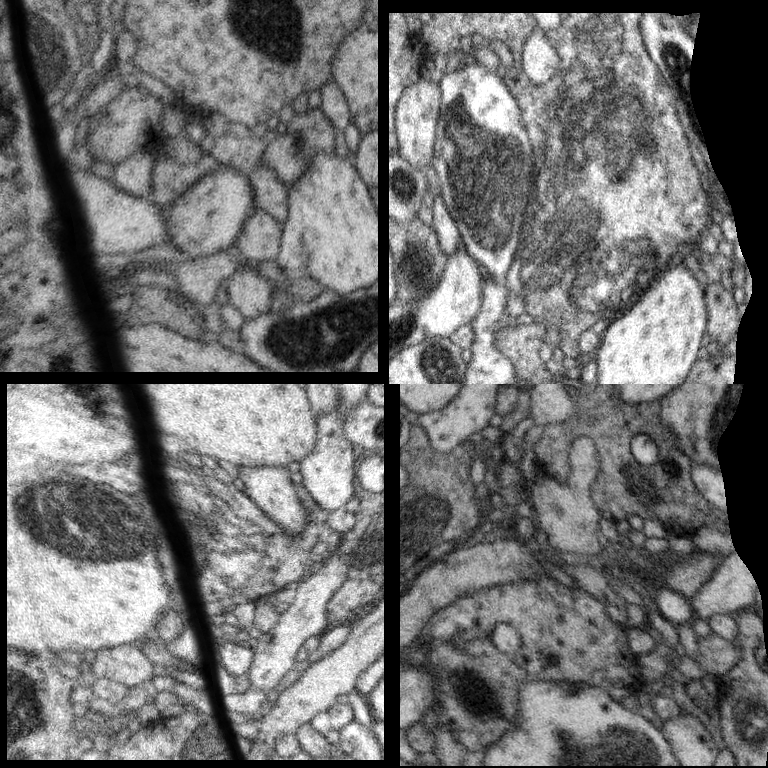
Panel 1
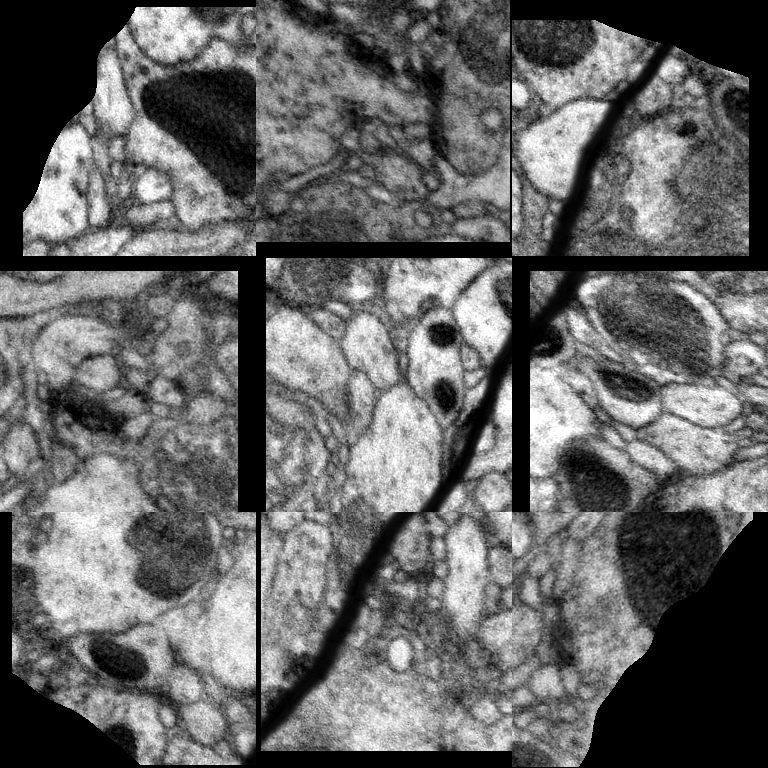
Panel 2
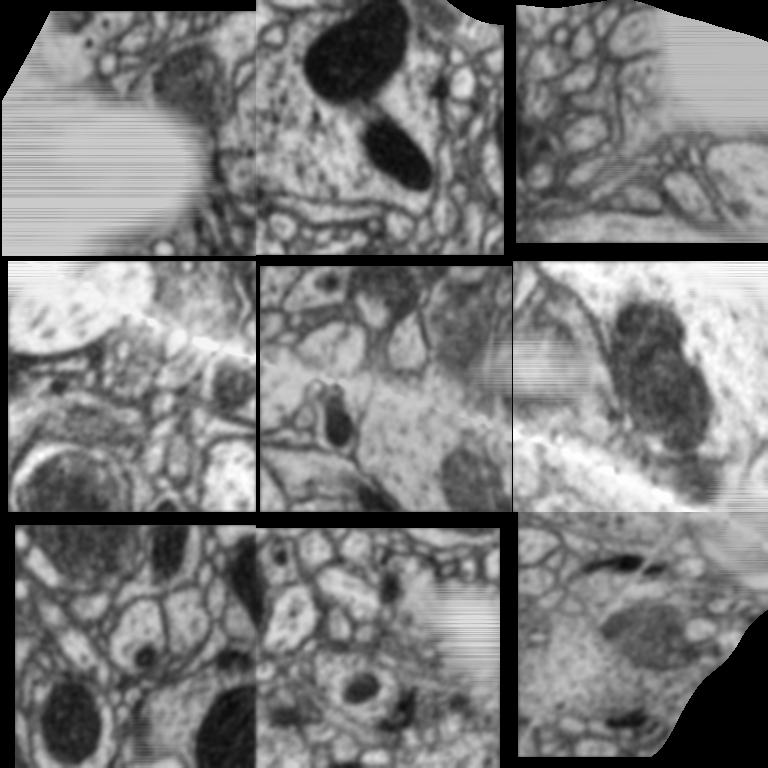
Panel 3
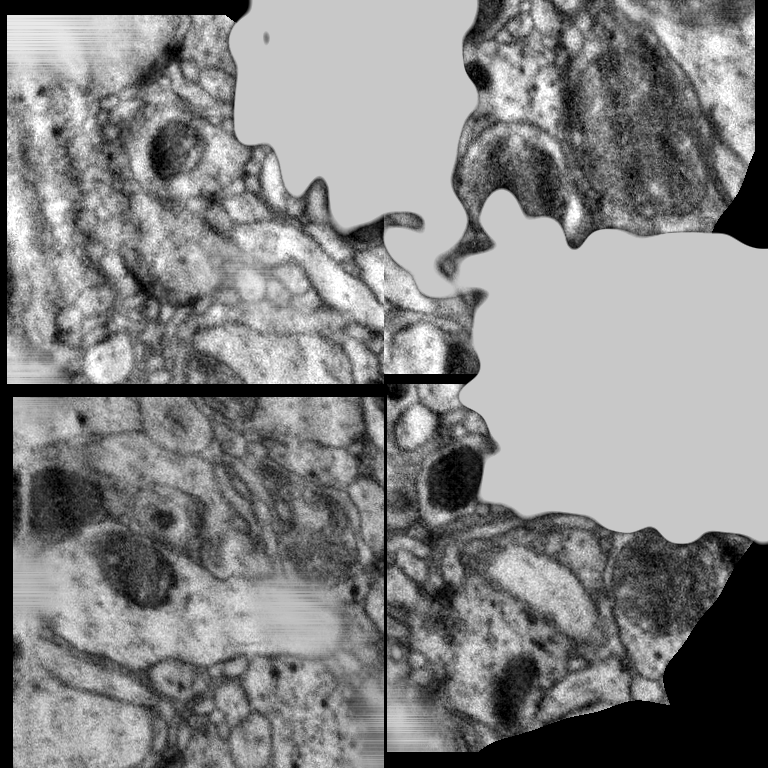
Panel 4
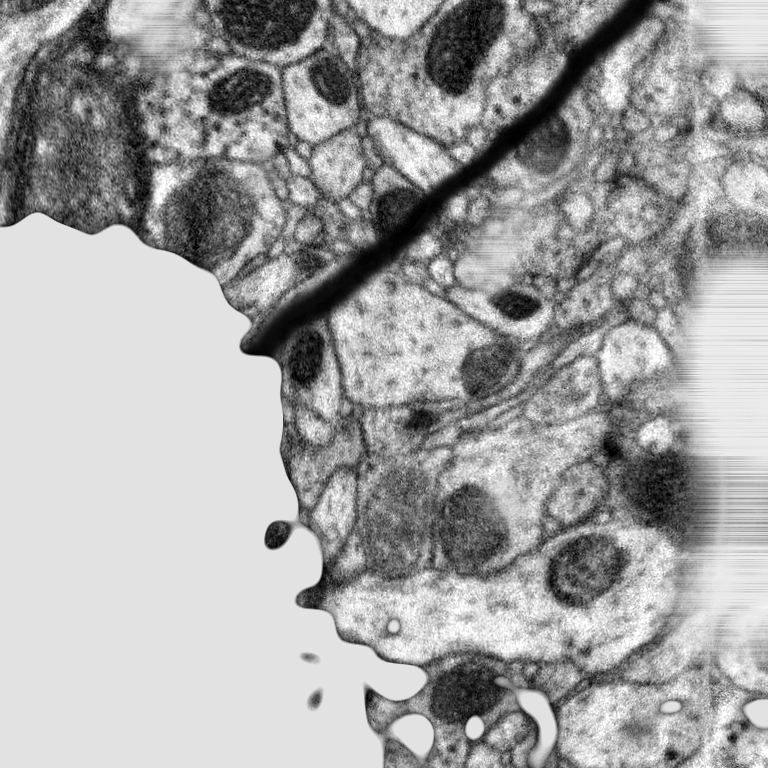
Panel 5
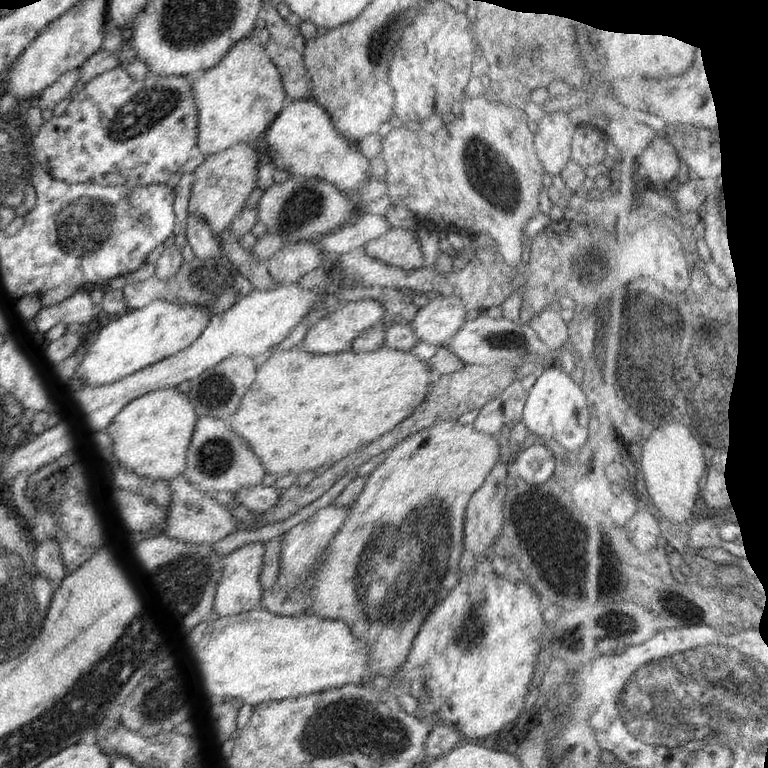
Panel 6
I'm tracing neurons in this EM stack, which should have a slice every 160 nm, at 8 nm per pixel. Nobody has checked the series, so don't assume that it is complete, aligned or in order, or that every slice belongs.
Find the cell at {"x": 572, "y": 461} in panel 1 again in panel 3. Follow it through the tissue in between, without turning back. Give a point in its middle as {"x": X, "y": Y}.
{"x": 349, "y": 104}

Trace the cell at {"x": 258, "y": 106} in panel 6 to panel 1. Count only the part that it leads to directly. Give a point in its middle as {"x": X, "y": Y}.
{"x": 415, "y": 115}

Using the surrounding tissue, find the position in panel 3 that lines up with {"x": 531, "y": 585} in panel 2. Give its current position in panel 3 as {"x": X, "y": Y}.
{"x": 300, "y": 674}

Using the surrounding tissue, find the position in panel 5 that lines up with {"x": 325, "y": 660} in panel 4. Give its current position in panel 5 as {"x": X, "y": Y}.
{"x": 400, "y": 658}

